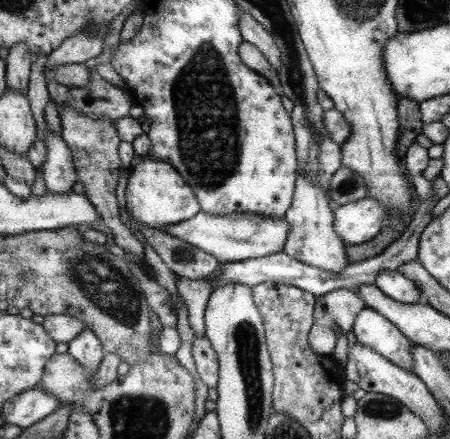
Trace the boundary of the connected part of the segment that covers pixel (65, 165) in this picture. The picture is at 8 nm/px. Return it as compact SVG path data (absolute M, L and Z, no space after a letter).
M48 128L47 157L41 170L46 188L49 192L66 194L73 192L74 184L78 182L79 173L76 170L75 160L72 160L72 151L63 139Z

